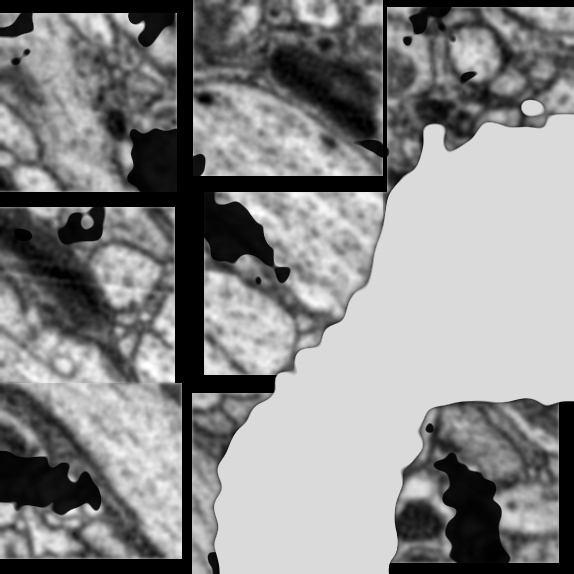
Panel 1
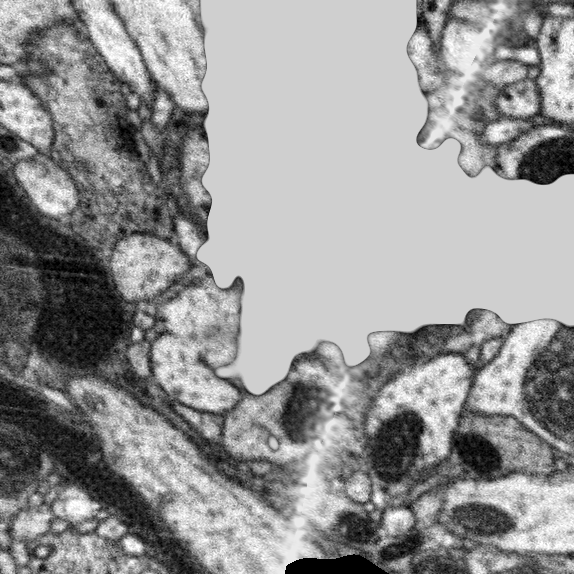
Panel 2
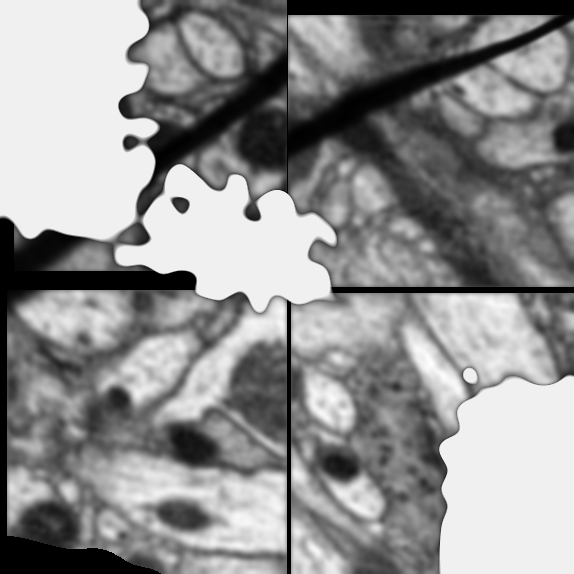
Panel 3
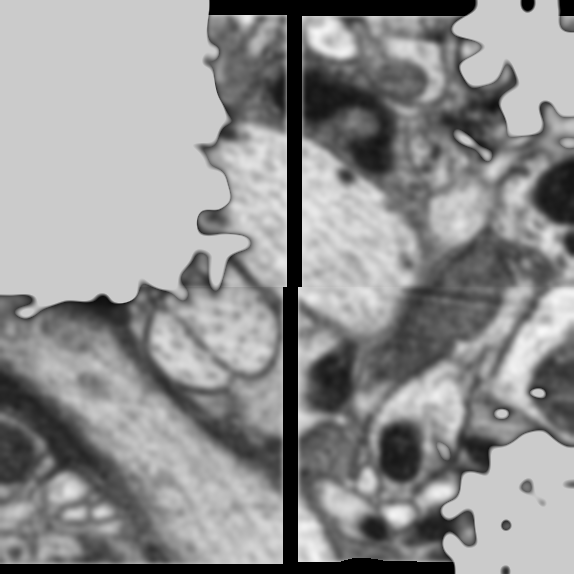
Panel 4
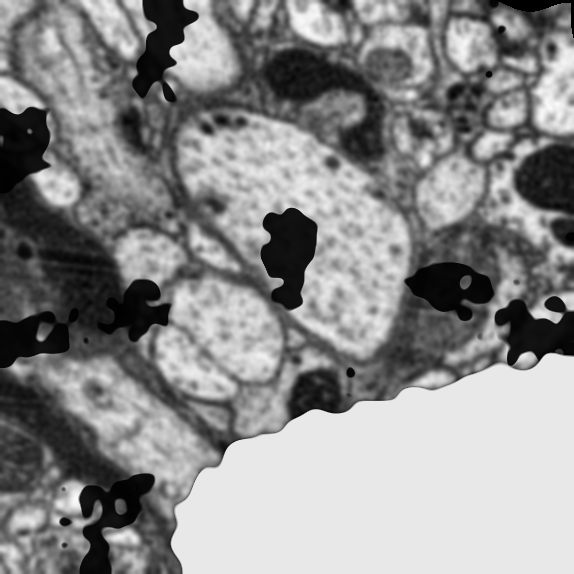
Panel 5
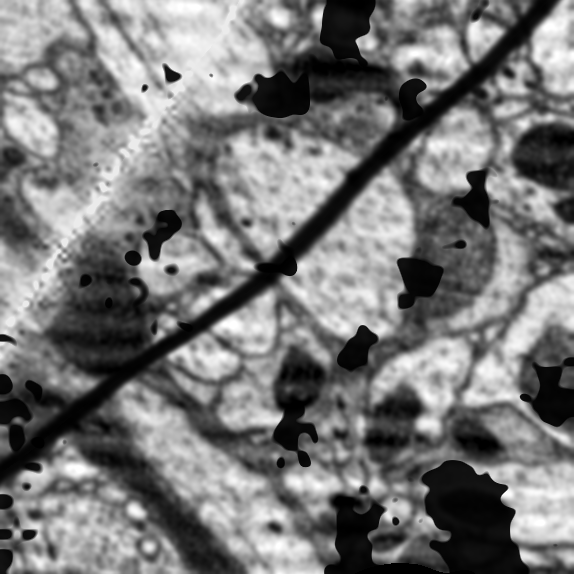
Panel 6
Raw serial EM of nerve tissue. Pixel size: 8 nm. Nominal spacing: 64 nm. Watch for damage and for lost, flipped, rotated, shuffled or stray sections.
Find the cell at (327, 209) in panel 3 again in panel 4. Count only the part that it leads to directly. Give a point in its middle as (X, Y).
(10, 517)

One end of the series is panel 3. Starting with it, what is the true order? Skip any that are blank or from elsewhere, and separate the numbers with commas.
3, 6, 2, 5, 4, 1

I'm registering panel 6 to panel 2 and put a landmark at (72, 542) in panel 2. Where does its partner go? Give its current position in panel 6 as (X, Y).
(67, 505)

